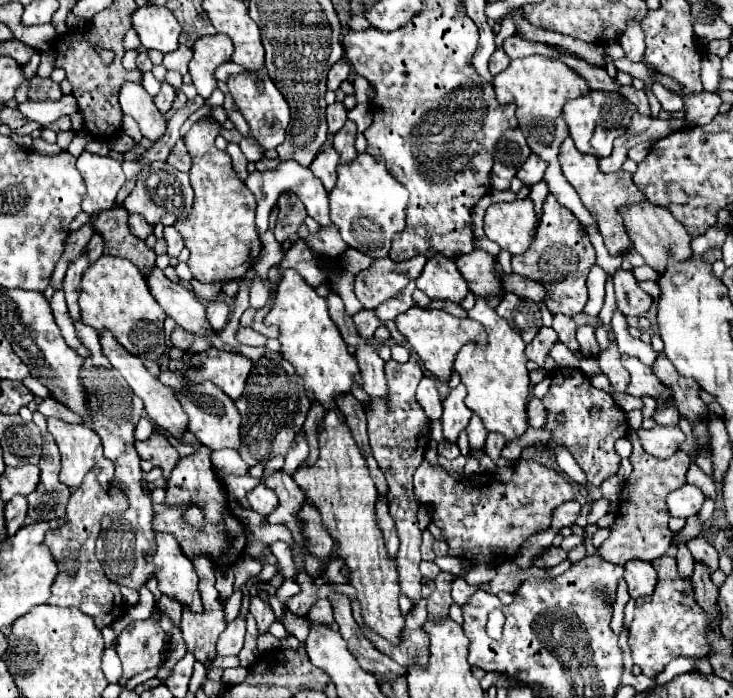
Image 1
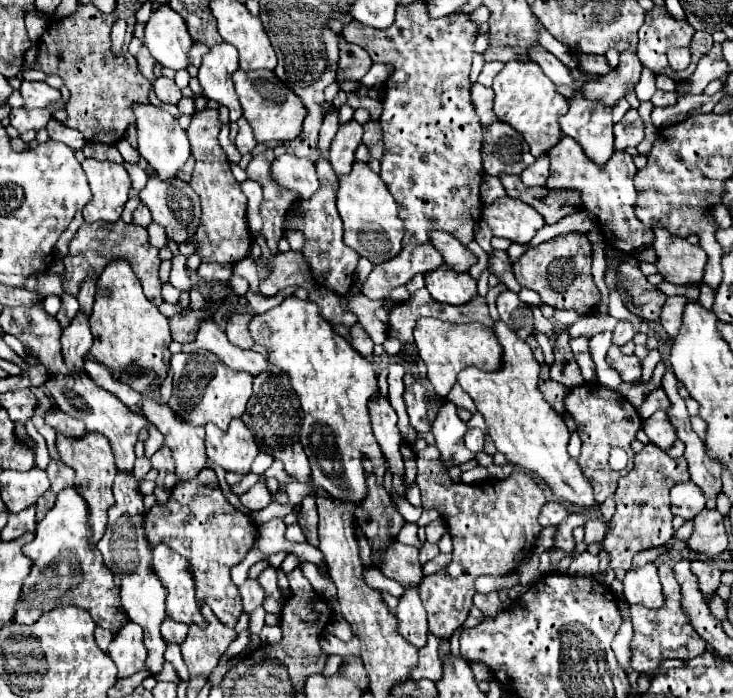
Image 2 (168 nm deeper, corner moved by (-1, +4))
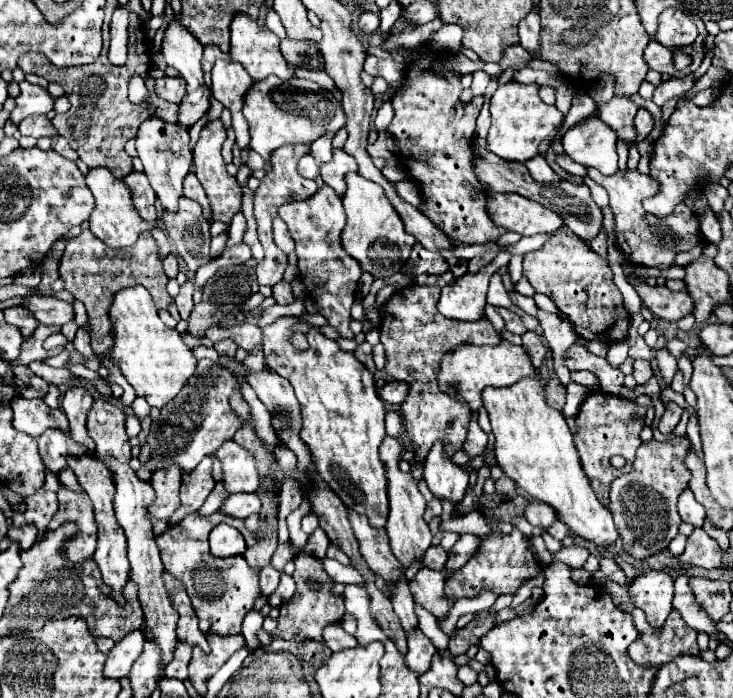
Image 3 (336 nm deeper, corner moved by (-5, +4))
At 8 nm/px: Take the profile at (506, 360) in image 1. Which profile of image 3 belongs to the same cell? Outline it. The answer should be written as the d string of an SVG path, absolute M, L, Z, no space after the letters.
M523 378L509 388L485 388L483 404L495 434L497 464L523 488L533 500L549 504L559 522L563 522L573 536L595 542L595 546L613 546L617 528L611 512L597 500L573 444L573 434L565 416L545 404L545 390L539 378Z

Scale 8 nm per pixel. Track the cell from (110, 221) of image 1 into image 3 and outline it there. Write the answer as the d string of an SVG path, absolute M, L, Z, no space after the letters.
M83 230L77 238L69 240L59 262L59 276L65 282L65 290L69 290L87 310L91 322L91 348L95 354L109 352L109 344L113 344L113 336L109 336L109 304L113 304L113 296L121 288L129 286L145 286L157 308L167 308L173 298L167 294L167 276L163 272L163 264L157 256L157 242L151 232L143 232L135 246L125 250L113 250L101 240L93 236L93 232Z

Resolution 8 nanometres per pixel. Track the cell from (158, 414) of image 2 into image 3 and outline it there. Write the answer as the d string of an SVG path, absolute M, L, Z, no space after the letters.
M205 458L189 476L183 478L181 506L169 518L169 524L175 524L177 520L185 518L189 512L197 512L203 506L209 492L213 490L213 486L215 486L215 480L211 476L211 458Z

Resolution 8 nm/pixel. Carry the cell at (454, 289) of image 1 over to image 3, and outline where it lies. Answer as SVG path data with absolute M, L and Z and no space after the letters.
M499 252L493 262L481 268L477 274L465 274L457 278L453 286L445 286L441 290L441 300L437 304L439 312L447 318L455 320L483 320L485 304L487 304L487 284L491 274L507 265L512 257L510 252Z

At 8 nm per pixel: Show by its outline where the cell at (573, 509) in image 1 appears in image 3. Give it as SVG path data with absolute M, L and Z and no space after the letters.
M529 502L523 516L527 518L527 522L531 522L537 528L547 528L549 524L553 524L557 520L557 516L553 514L553 508L549 508L549 504L543 502Z

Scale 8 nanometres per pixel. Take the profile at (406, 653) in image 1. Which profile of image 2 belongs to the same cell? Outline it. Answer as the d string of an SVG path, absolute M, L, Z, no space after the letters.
M429 632L427 644L423 650L419 650L419 662L417 668L413 668L411 678L427 678L427 680L439 680L441 678L441 660L439 660L439 640Z

